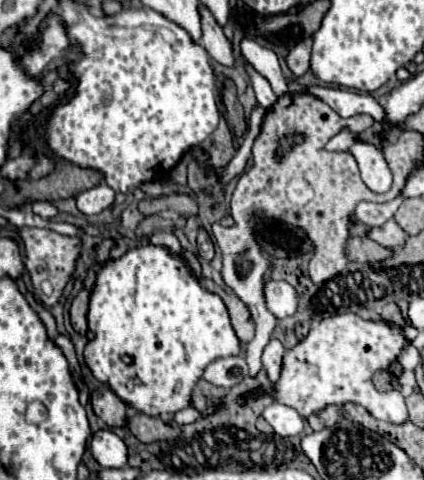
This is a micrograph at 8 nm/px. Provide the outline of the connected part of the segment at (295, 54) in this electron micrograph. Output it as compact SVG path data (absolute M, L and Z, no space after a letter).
M307 39L307 41L301 41L299 45L295 45L289 55L287 55L287 65L291 69L291 73L295 77L301 77L307 69L309 69L309 55L311 55L311 45L313 41Z

